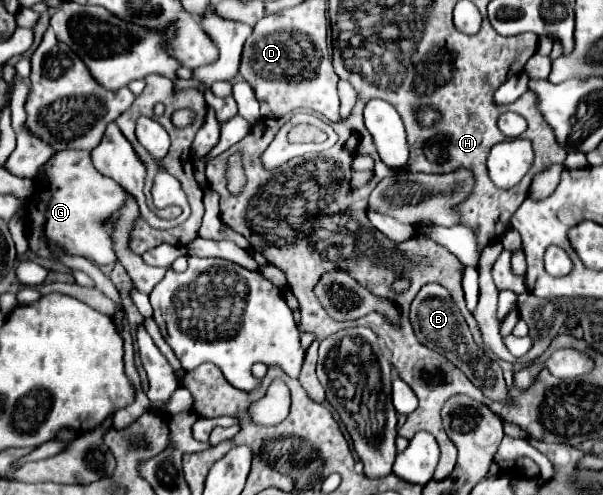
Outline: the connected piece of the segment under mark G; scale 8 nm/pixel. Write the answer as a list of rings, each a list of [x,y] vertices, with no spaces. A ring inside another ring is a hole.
[[[64,149],[54,153],[38,177],[44,177],[44,185],[36,185],[38,191],[30,195],[26,201],[26,239],[30,249],[44,259],[58,261],[58,253],[80,255],[98,265],[116,263],[116,251],[112,241],[112,219],[118,217],[122,205],[130,197],[126,189],[122,189],[110,177],[104,177],[92,167],[90,151]]]

